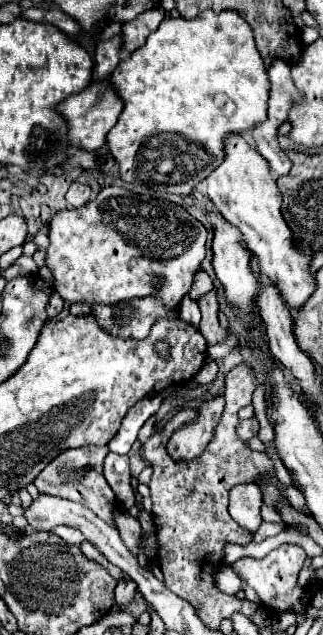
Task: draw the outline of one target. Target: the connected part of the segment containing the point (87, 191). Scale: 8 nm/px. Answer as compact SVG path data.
M77 181L71 183L71 187L69 187L67 195L65 195L65 199L67 199L67 203L71 207L85 205L89 201L89 197L91 197L91 187L89 185L83 185L83 183L77 183Z

